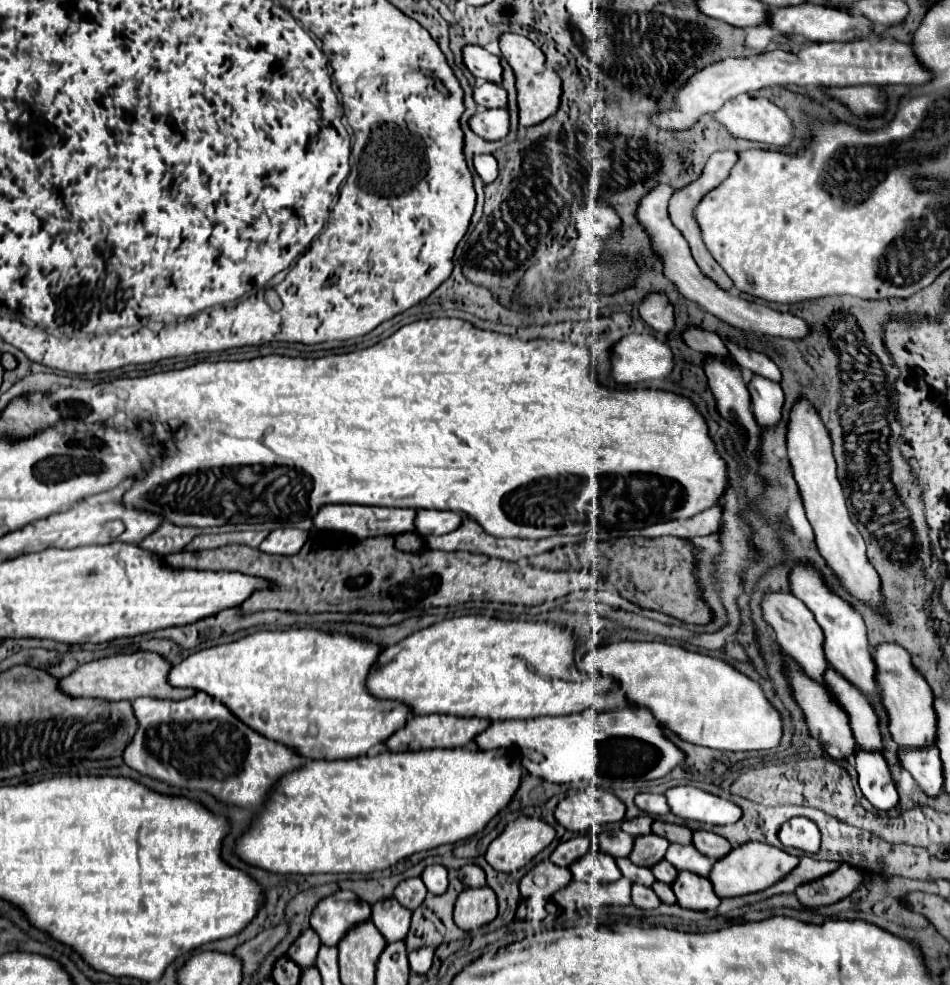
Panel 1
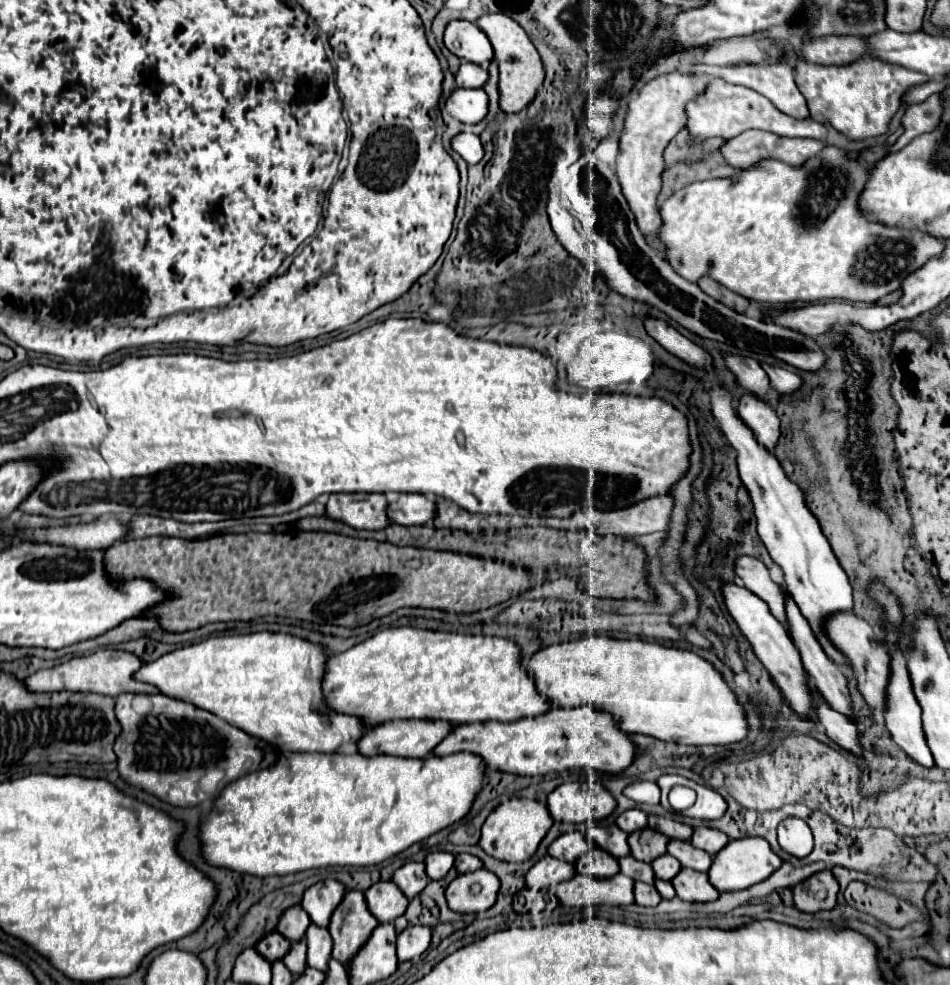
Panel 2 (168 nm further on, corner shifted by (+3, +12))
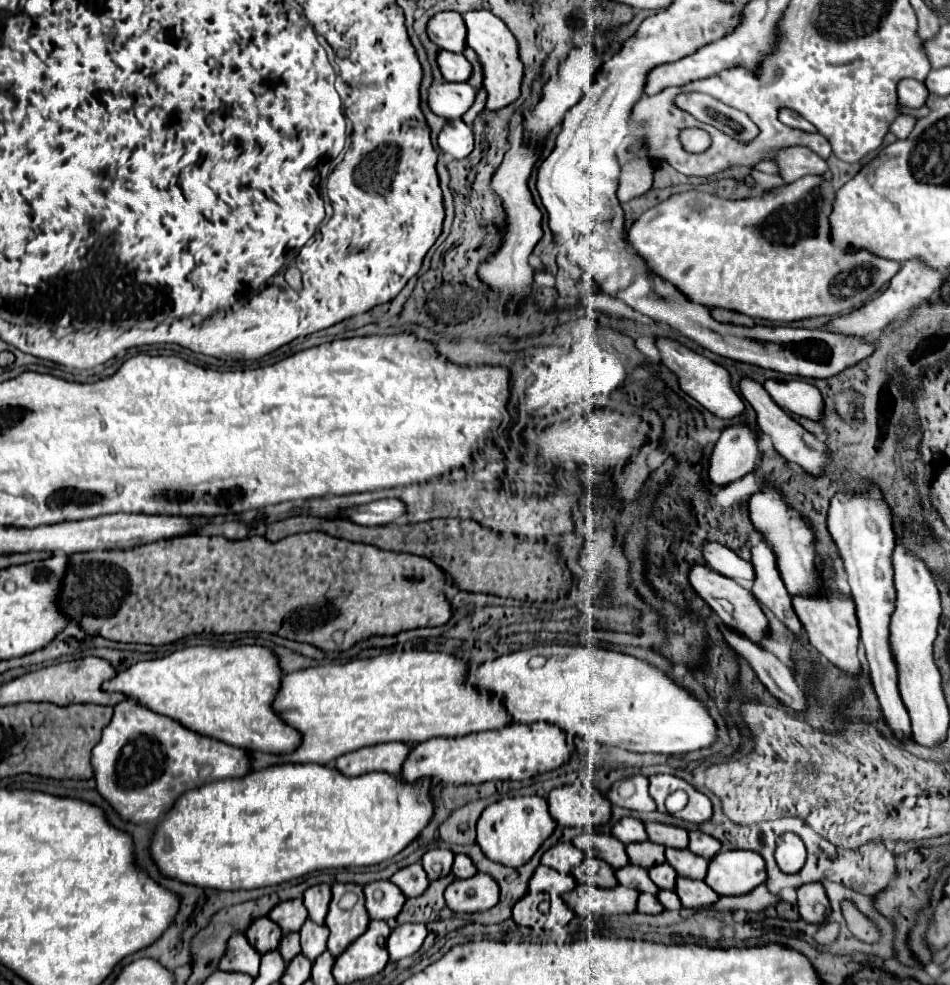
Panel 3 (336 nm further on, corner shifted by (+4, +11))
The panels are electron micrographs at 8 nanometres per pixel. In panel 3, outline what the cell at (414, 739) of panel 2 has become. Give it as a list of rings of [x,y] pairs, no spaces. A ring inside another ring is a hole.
[[[402,742],[360,748],[340,756],[334,768],[338,768],[340,774],[348,778],[368,772],[386,772],[396,776],[402,770],[402,762],[406,760],[408,752],[410,752],[410,744],[402,744]]]

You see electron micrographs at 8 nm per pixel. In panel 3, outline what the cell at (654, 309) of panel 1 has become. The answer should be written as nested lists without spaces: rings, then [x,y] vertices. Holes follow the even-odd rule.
[[[660,338],[656,340],[656,346],[660,350],[660,362],[678,376],[678,384],[680,388],[690,396],[694,398],[700,406],[704,406],[706,410],[710,410],[712,414],[716,414],[718,418],[736,418],[740,414],[744,414],[744,402],[742,398],[734,392],[732,388],[732,380],[730,380],[730,374],[718,366],[716,362],[688,350],[686,346],[680,346],[678,342],[674,340],[668,340],[668,338]]]

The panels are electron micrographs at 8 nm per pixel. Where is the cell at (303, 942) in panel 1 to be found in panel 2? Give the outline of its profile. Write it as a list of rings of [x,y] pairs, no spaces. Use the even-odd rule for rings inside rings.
[[[293,905],[289,907],[283,915],[281,915],[281,921],[277,925],[277,931],[281,935],[285,935],[291,943],[297,943],[305,937],[305,929],[311,925],[311,919],[309,915],[303,911],[301,905]]]

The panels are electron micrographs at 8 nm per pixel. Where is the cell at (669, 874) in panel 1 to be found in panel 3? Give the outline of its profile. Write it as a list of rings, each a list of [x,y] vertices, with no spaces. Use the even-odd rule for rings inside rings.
[[[658,864],[658,866],[652,866],[652,868],[648,870],[648,874],[650,874],[652,882],[654,882],[660,890],[674,890],[678,874],[676,874],[676,870],[672,870],[670,864]]]

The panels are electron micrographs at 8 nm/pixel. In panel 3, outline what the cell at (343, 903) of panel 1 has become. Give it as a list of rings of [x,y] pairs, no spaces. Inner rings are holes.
[[[318,884],[318,886],[310,886],[304,892],[304,906],[308,910],[308,918],[314,920],[316,924],[324,924],[326,912],[328,912],[328,904],[330,904],[330,886],[328,884]]]

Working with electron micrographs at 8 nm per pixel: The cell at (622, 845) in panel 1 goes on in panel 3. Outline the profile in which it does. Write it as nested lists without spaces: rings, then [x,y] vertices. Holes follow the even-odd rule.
[[[586,830],[580,836],[576,836],[572,840],[572,844],[578,846],[580,850],[584,850],[584,854],[588,854],[588,856],[594,856],[594,858],[608,862],[614,870],[628,864],[626,846],[618,838],[614,838],[612,834]]]

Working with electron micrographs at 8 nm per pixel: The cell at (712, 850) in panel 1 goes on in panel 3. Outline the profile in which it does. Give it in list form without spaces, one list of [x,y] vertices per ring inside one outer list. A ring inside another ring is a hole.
[[[692,830],[690,832],[688,850],[694,852],[694,854],[698,854],[698,856],[702,856],[702,858],[706,858],[706,860],[710,860],[720,850],[720,842],[716,838],[700,832],[700,830]]]

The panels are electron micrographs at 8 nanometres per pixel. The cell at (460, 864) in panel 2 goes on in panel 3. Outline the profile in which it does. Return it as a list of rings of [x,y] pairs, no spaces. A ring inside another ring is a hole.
[[[456,854],[452,872],[456,874],[456,878],[472,878],[476,874],[476,866],[470,862],[466,854]]]

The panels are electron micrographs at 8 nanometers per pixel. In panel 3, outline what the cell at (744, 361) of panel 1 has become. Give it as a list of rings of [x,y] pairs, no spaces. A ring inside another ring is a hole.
[[[768,380],[764,388],[782,410],[804,416],[812,422],[824,418],[824,400],[816,386],[804,380]]]

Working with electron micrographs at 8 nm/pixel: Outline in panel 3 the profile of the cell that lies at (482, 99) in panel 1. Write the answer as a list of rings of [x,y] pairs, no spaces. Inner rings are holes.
[[[438,50],[438,68],[448,82],[466,82],[472,74],[470,62],[462,54],[454,54],[448,50]]]

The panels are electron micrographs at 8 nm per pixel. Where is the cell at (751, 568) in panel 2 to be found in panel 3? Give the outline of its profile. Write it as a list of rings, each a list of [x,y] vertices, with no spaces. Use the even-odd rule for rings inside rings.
[[[706,542],[704,544],[704,562],[728,576],[728,578],[744,578],[744,580],[754,580],[754,568],[750,562],[742,560],[740,556],[736,556],[730,548],[726,546],[720,546],[716,542]]]

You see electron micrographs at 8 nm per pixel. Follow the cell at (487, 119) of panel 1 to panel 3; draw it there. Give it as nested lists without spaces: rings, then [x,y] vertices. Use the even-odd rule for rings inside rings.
[[[442,82],[428,88],[428,106],[436,116],[446,120],[462,118],[462,114],[472,106],[476,92],[470,84],[462,82]]]

